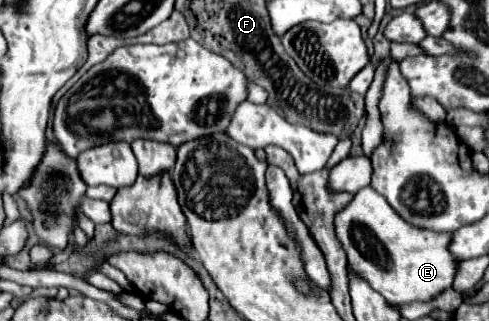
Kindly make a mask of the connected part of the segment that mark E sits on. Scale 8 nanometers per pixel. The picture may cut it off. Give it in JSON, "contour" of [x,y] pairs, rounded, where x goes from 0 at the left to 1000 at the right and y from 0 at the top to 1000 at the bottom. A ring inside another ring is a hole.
{"contour":[[[759,579],[738,586],[734,604],[722,611],[722,629],[689,660],[685,717],[710,791],[714,841],[730,841],[796,947],[881,935],[926,879],[935,816],[914,779],[922,729],[836,704]]]}

